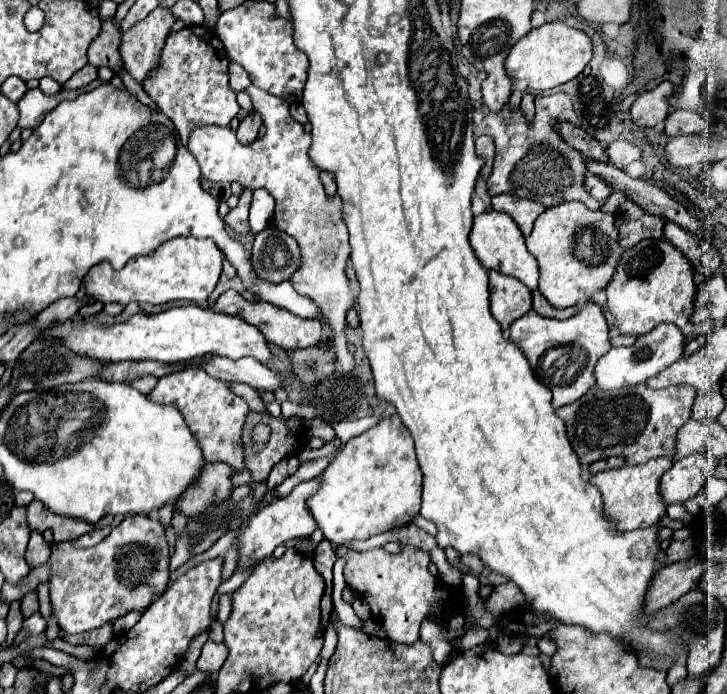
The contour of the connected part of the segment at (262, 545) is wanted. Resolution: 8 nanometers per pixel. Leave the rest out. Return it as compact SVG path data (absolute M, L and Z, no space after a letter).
M309 480L309 482L303 482L299 484L289 496L277 500L277 502L271 502L269 506L265 506L263 510L259 510L247 524L247 528L237 536L237 564L241 568L251 568L253 564L269 558L273 554L273 550L279 546L279 544L285 544L287 540L293 540L293 538L307 538L313 534L313 530L317 528L315 520L311 518L311 514L307 512L307 506L305 506L305 500L311 496L311 492L315 492L317 488L317 480Z

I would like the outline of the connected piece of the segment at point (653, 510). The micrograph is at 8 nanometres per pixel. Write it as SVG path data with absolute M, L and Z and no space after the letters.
M655 458L641 466L625 464L621 468L603 470L591 476L589 482L597 486L601 492L603 514L607 516L607 520L613 520L619 530L637 530L637 528L649 528L657 524L667 510L663 498L659 496L659 480L671 466L673 466L671 458Z

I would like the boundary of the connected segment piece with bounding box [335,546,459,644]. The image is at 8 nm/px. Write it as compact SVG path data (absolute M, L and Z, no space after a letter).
M339 546L335 552L337 552L337 558L345 558L345 582L369 604L371 616L381 622L381 626L387 632L387 638L397 642L397 644L417 642L419 626L425 618L441 616L441 620L449 620L451 616L455 616L459 612L459 608L455 608L457 592L449 586L441 586L439 580L435 576L431 576L431 572L427 568L431 558L427 556L427 552L419 552L417 548L401 550L401 554L389 554L383 548L373 548L367 552L355 552L355 550L349 550L347 546L345 548Z

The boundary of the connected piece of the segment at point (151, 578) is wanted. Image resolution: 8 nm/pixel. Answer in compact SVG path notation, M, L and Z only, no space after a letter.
M135 514L127 516L111 536L93 548L77 548L73 542L51 544L49 592L57 624L67 634L101 628L129 612L147 610L171 580L169 546L159 520Z

